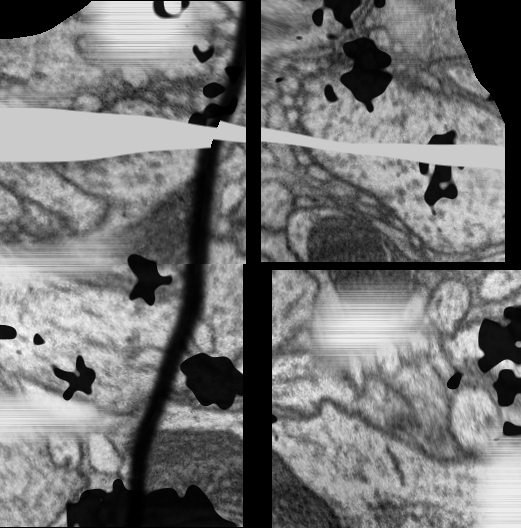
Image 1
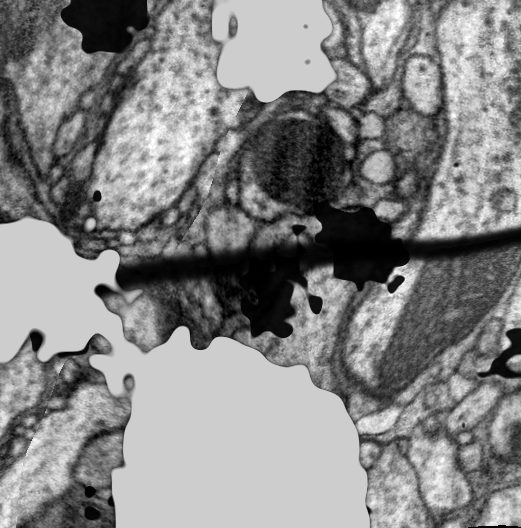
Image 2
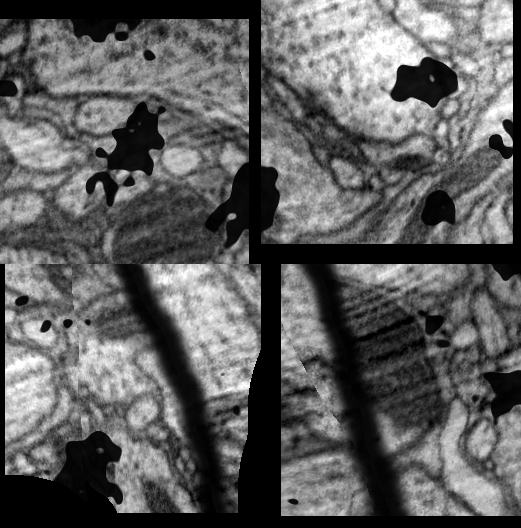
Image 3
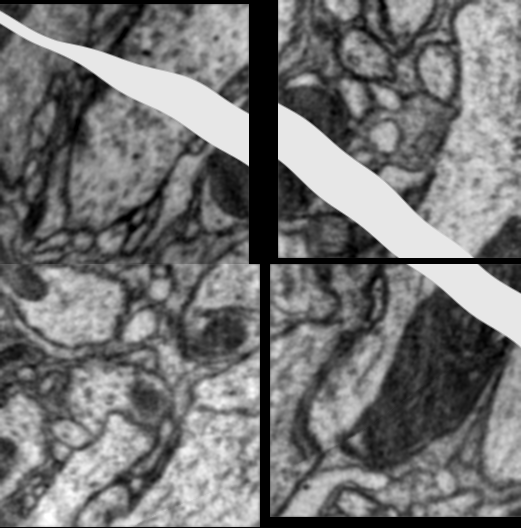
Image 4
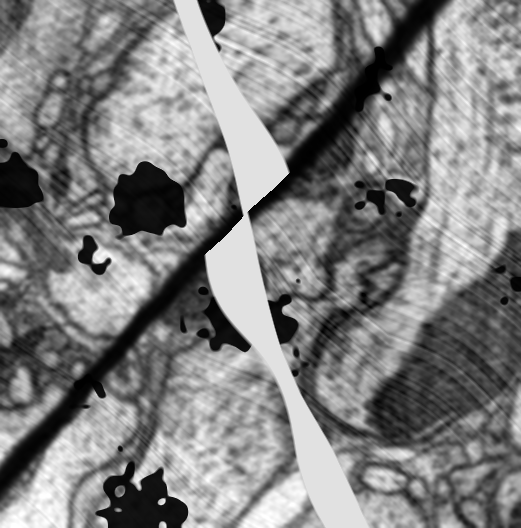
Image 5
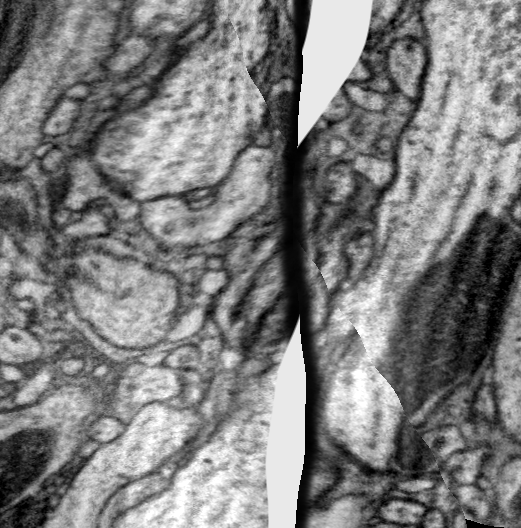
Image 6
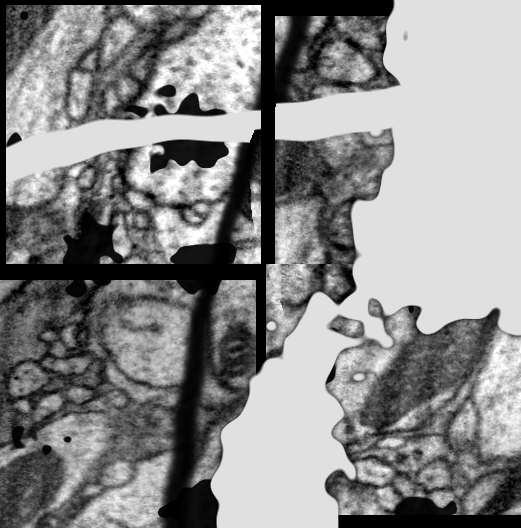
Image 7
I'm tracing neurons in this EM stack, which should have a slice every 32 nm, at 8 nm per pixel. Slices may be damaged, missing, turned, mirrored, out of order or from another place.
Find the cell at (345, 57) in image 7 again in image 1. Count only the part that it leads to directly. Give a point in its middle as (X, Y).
(448, 303)

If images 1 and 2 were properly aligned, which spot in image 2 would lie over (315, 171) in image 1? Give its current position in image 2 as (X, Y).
(187, 199)

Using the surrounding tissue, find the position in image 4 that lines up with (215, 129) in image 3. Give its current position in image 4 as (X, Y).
(425, 163)

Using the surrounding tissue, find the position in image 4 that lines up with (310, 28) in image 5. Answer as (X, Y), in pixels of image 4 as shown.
(244, 20)

